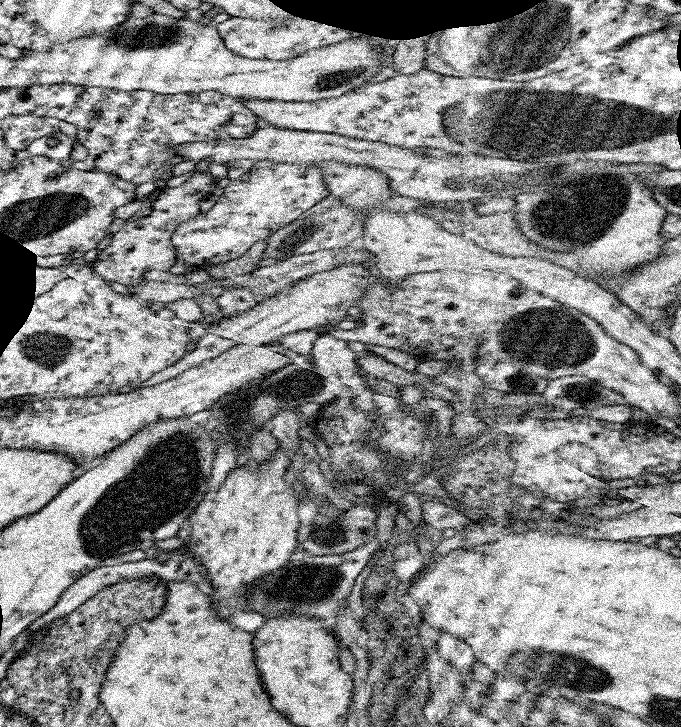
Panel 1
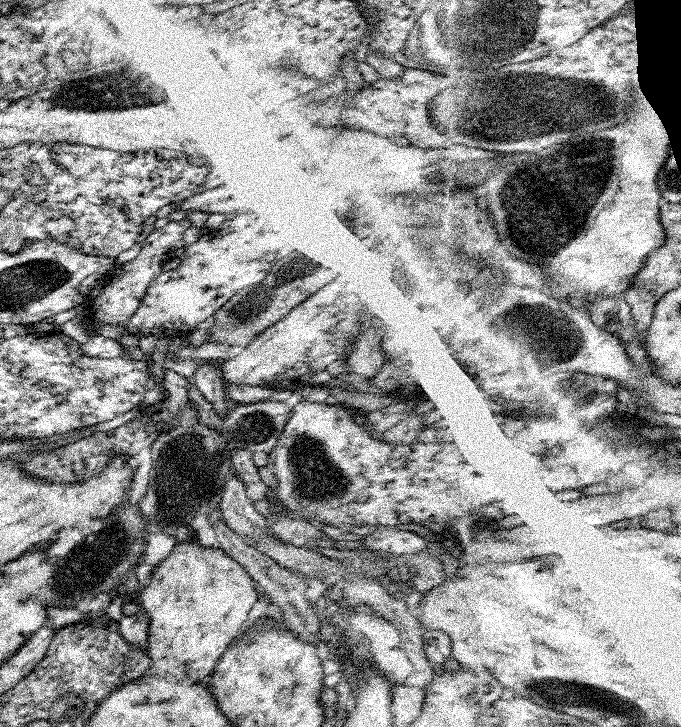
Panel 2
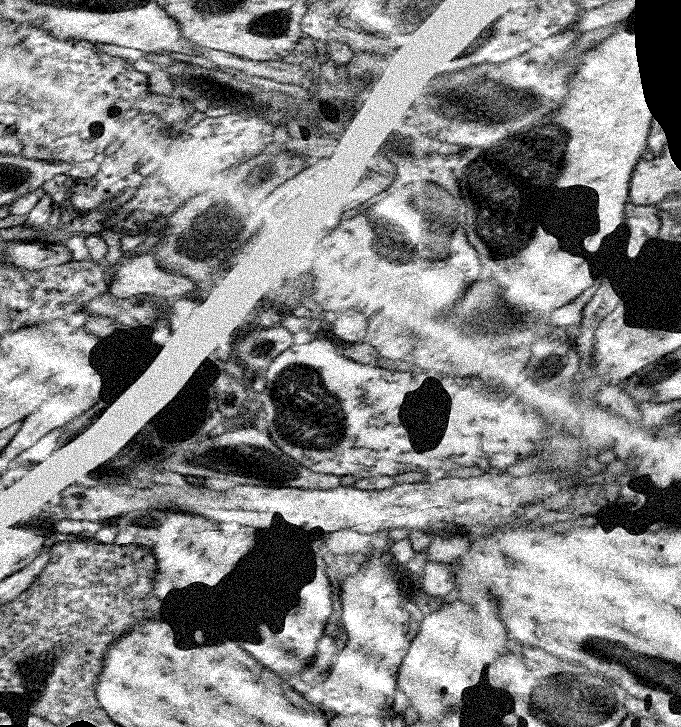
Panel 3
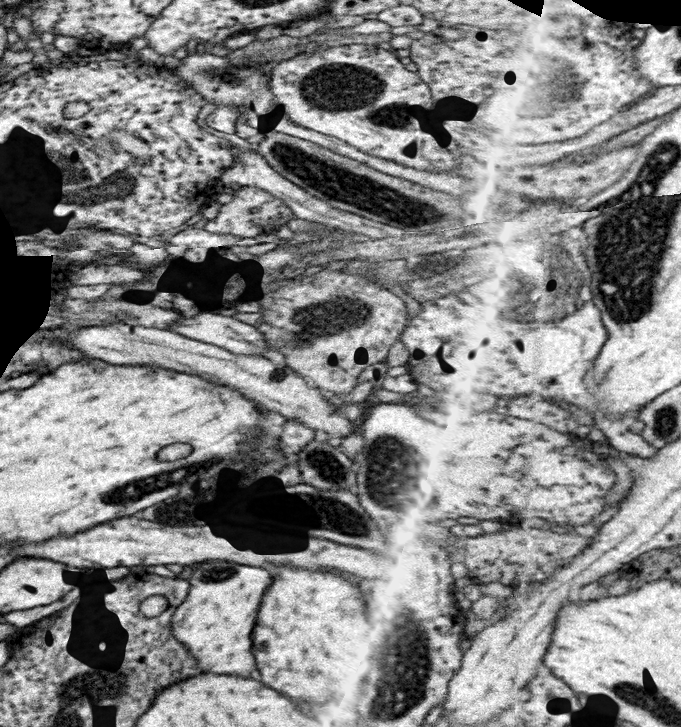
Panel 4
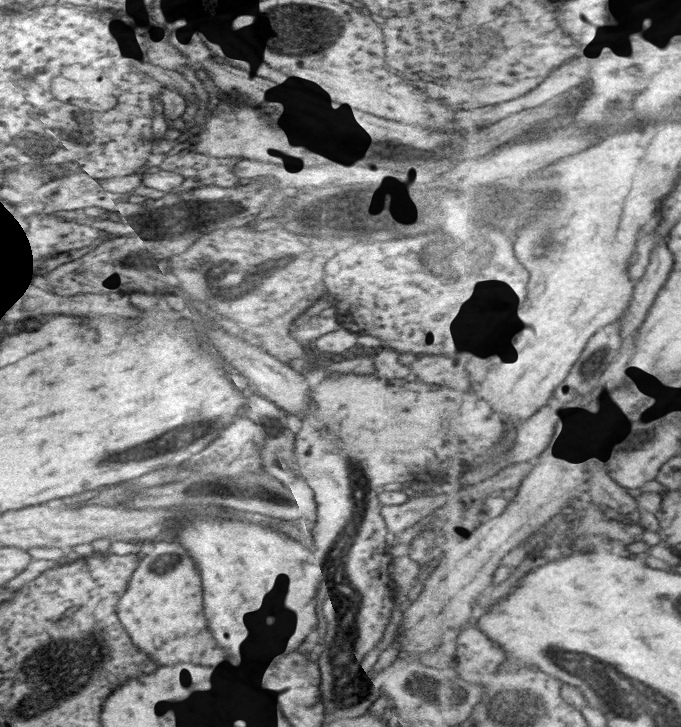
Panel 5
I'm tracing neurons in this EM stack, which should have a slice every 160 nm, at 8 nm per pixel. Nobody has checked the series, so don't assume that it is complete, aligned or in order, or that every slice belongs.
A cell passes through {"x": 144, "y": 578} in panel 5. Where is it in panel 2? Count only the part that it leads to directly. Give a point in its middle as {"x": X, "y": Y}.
{"x": 195, "y": 601}

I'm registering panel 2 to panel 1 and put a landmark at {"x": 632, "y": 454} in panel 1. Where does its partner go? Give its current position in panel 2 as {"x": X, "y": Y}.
{"x": 626, "y": 443}

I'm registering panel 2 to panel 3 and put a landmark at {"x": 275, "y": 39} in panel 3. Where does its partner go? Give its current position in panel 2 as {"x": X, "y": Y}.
{"x": 335, "y": 74}

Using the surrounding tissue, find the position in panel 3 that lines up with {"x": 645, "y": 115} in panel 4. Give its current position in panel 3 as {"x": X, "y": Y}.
{"x": 543, "y": 48}

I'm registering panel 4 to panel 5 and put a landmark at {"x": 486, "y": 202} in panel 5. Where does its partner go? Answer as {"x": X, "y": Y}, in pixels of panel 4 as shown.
{"x": 565, "y": 241}

